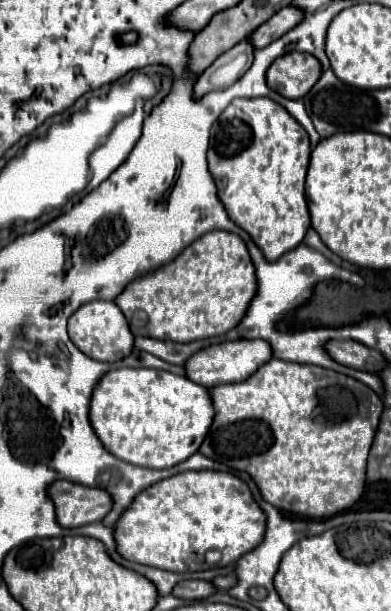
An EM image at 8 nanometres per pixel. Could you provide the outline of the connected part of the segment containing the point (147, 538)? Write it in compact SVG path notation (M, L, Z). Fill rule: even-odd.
M190 471L154 483L136 495L116 525L116 543L120 555L128 561L174 573L186 573L236 563L242 555L246 555L246 551L252 551L258 543L262 543L262 531L266 531L266 513L258 507L250 487L240 477L224 471ZM208 551L220 551L222 557L210 565L206 563Z

